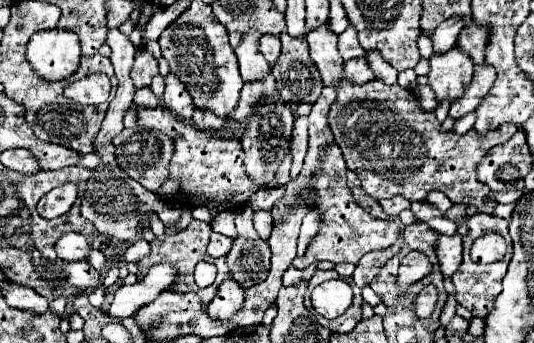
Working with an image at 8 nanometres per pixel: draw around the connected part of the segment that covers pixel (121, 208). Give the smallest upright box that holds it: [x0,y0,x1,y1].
[81,29,163,241]

